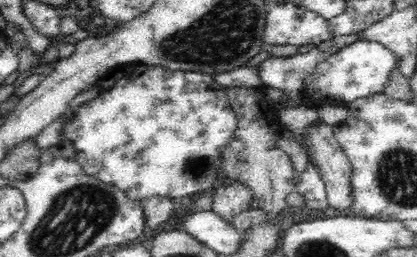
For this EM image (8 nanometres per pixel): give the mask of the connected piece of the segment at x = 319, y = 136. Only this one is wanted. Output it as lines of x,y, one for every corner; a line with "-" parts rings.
320,124
309,132
314,148
305,150
323,174
328,202
337,214
347,214
354,206
352,195
352,163
334,136
333,126

